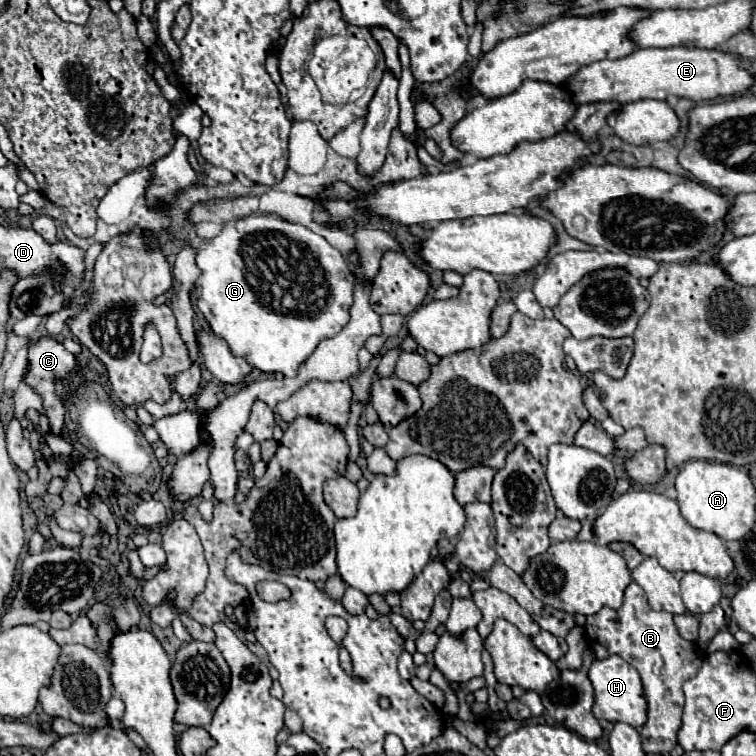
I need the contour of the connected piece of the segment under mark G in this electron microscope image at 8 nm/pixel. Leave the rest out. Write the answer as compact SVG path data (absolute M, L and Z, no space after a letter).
M246 217L246 219L238 219L234 223L228 223L222 227L220 235L216 235L214 239L210 239L208 243L204 243L200 249L198 249L198 255L196 255L196 265L200 267L202 275L196 279L196 299L198 299L198 309L200 313L204 315L204 319L208 321L210 329L216 333L216 335L222 335L230 349L234 351L234 355L240 355L244 357L252 367L264 371L264 373L284 373L286 377L294 377L298 375L298 367L312 355L314 347L330 337L330 335L336 335L348 321L350 321L350 307L352 307L352 289L354 289L354 273L350 271L348 263L344 261L342 253L332 247L322 235L316 235L312 233L308 227L302 227L302 225L296 225L296 223L288 223L280 217Z

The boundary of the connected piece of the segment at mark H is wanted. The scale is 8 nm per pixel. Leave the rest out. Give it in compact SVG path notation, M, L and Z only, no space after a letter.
M610 655L608 659L594 661L590 671L588 671L588 677L594 685L594 695L596 695L592 713L598 719L606 719L606 721L612 721L612 723L622 721L622 723L628 723L636 729L646 723L648 705L646 705L646 699L644 699L644 693L642 693L642 681L640 681L638 671L630 663L626 663L618 655Z

